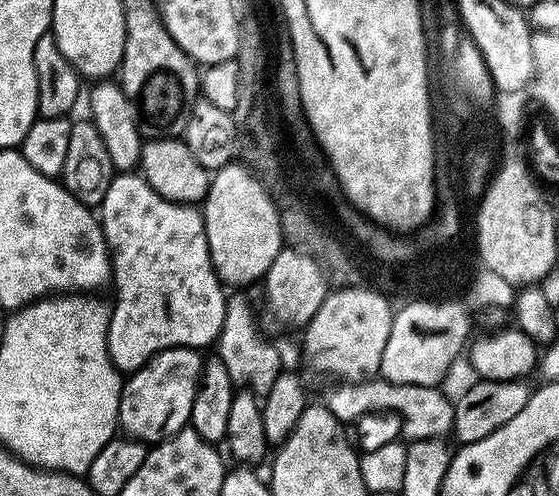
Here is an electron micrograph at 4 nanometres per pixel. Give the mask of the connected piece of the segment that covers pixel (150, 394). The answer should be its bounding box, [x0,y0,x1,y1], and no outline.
[118,347,203,445]

